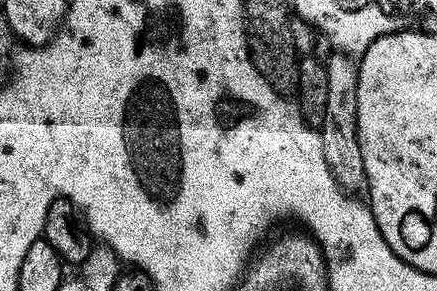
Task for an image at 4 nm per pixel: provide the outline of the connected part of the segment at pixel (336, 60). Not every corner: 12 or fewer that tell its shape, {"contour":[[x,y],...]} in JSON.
{"contour":[[333,52],[318,132],[328,169],[365,190],[358,137],[358,66]]}

